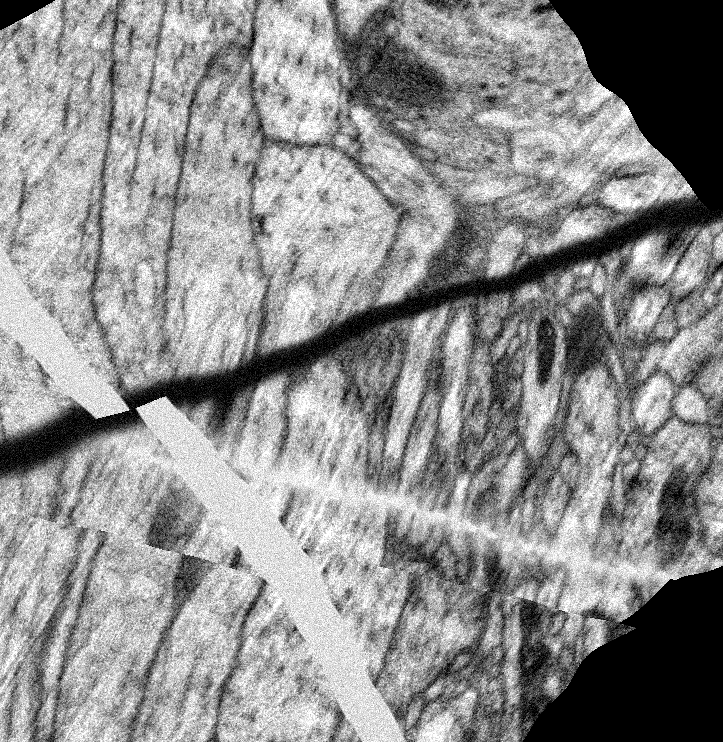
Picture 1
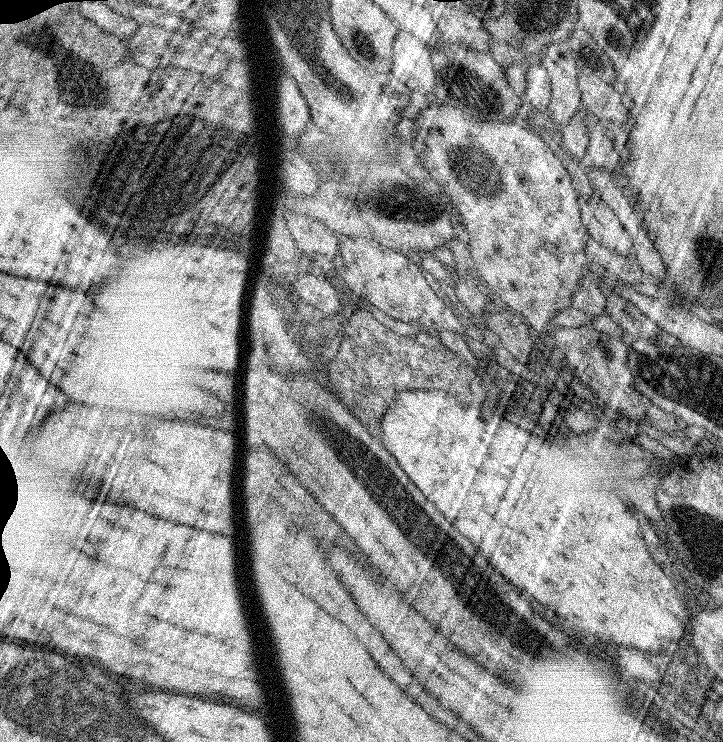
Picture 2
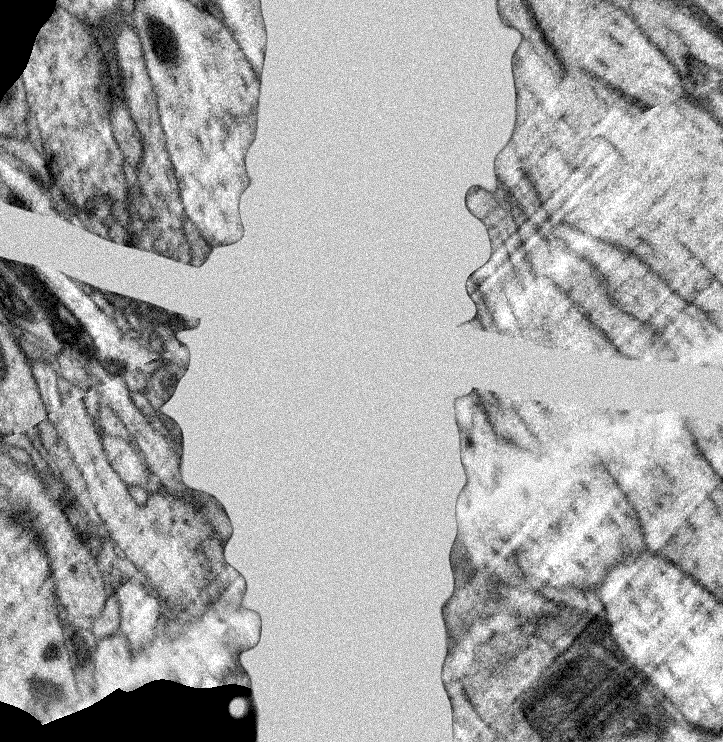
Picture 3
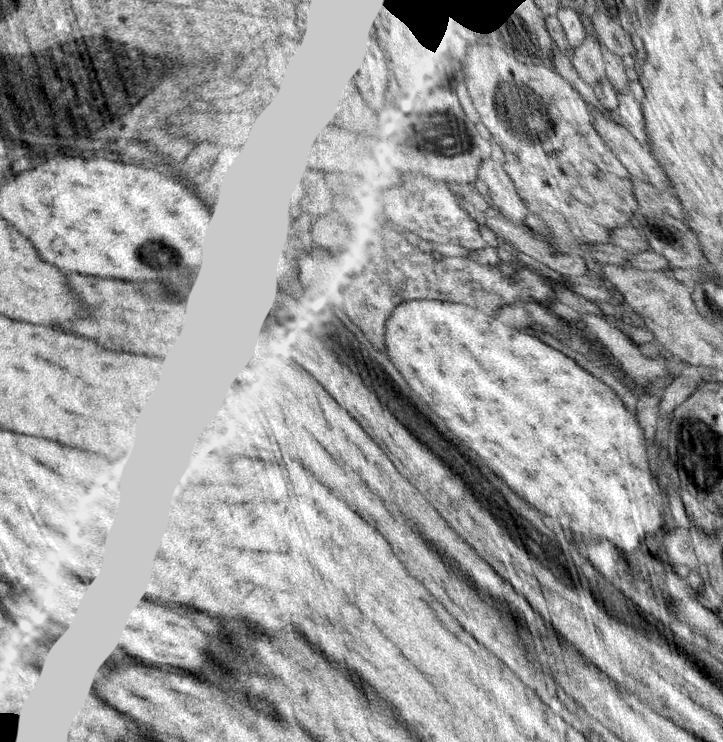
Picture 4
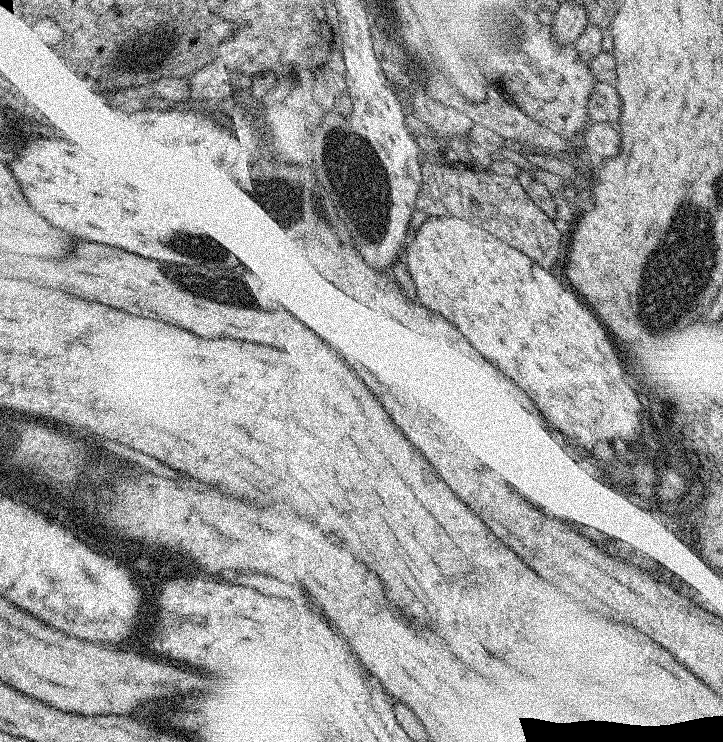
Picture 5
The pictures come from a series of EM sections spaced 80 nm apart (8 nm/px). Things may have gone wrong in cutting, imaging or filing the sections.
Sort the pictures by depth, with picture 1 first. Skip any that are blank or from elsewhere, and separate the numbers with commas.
1, 3, 2, 4, 5

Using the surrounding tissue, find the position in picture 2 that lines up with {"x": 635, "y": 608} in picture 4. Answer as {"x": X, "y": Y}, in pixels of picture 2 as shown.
{"x": 645, "y": 701}

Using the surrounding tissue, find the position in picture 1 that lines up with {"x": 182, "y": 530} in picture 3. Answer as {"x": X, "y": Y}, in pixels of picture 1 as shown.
{"x": 565, "y": 405}

